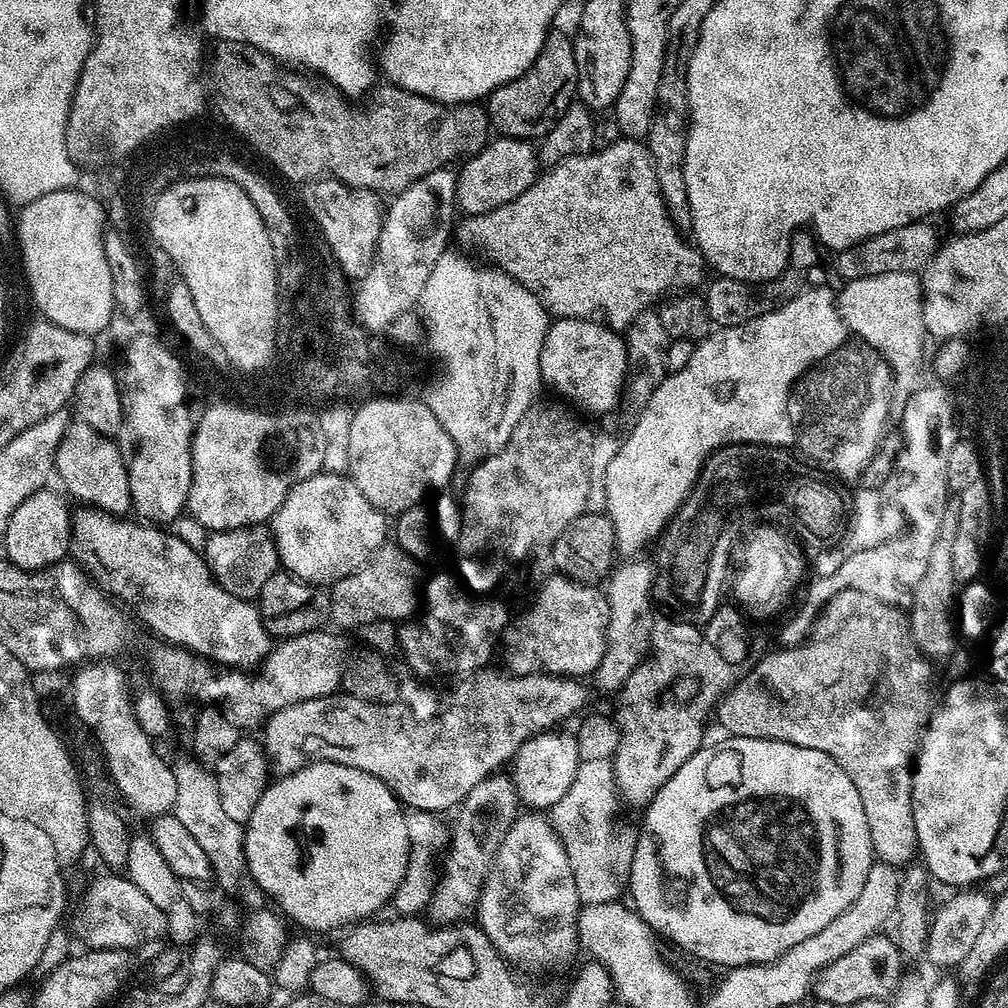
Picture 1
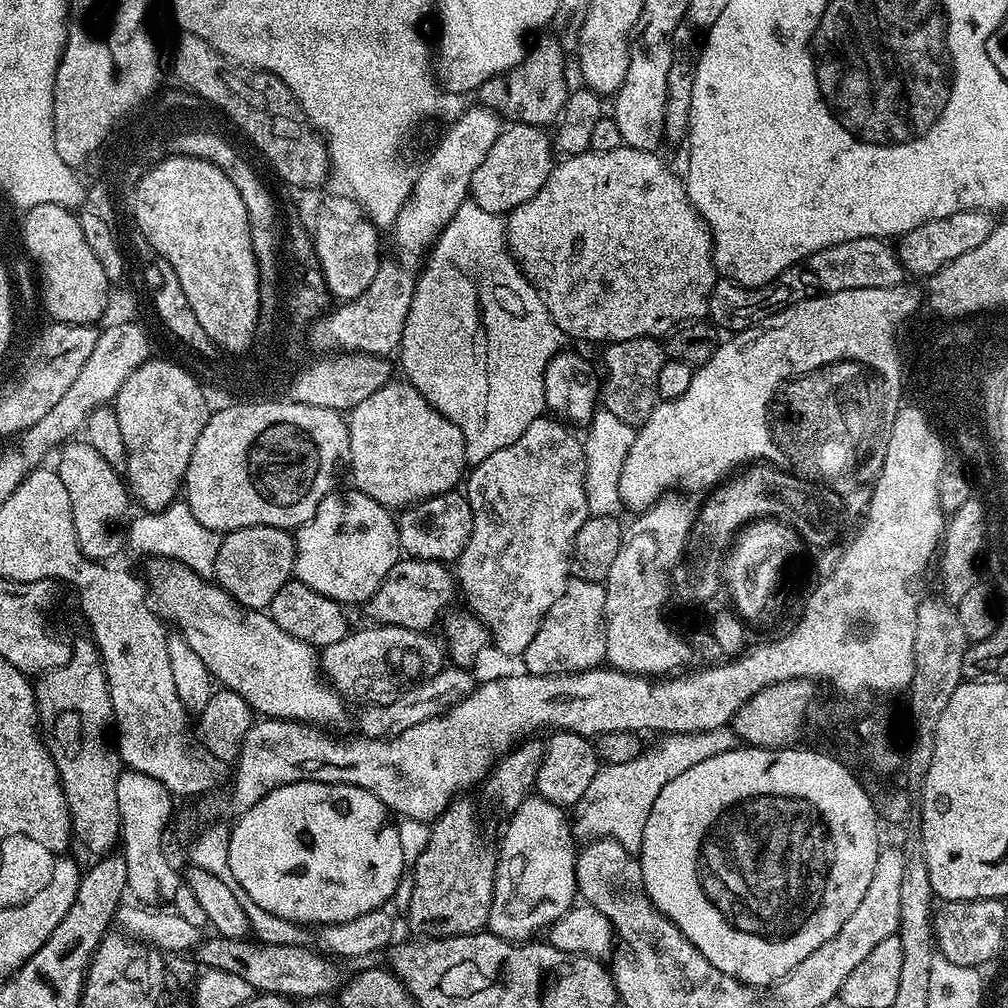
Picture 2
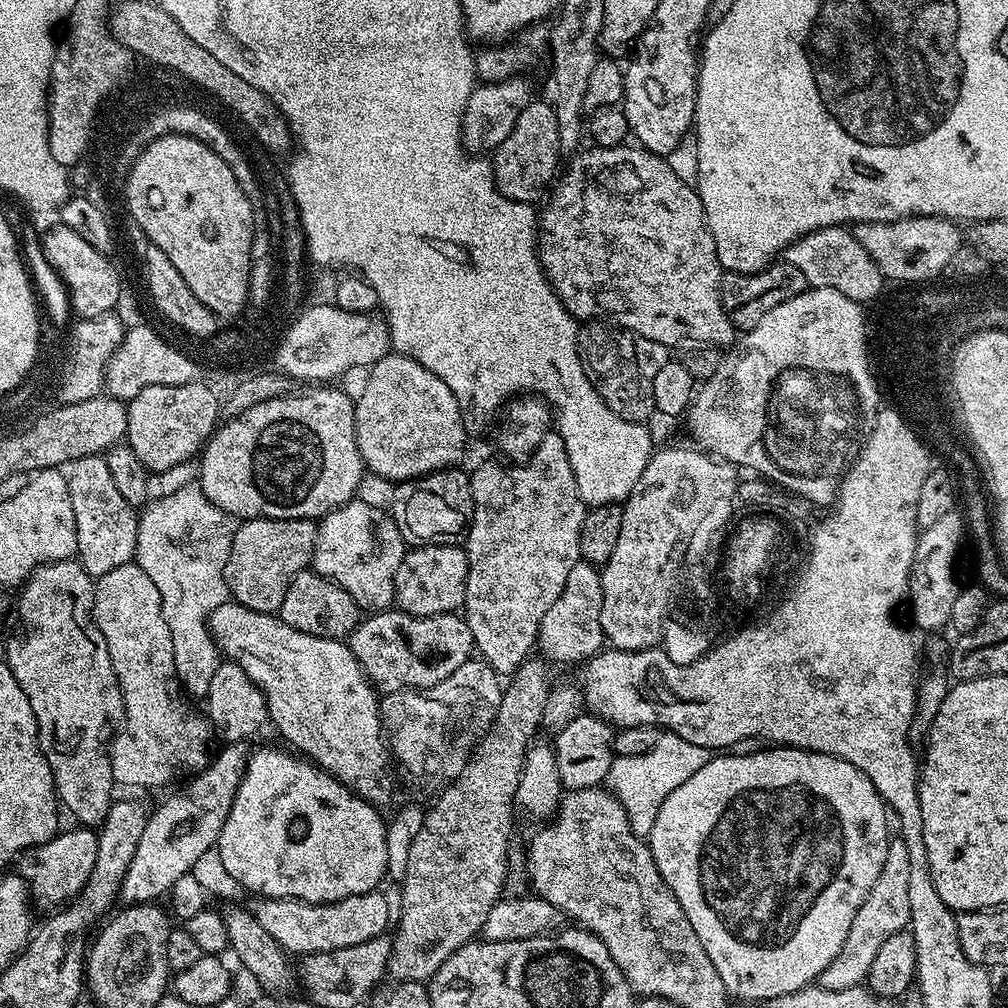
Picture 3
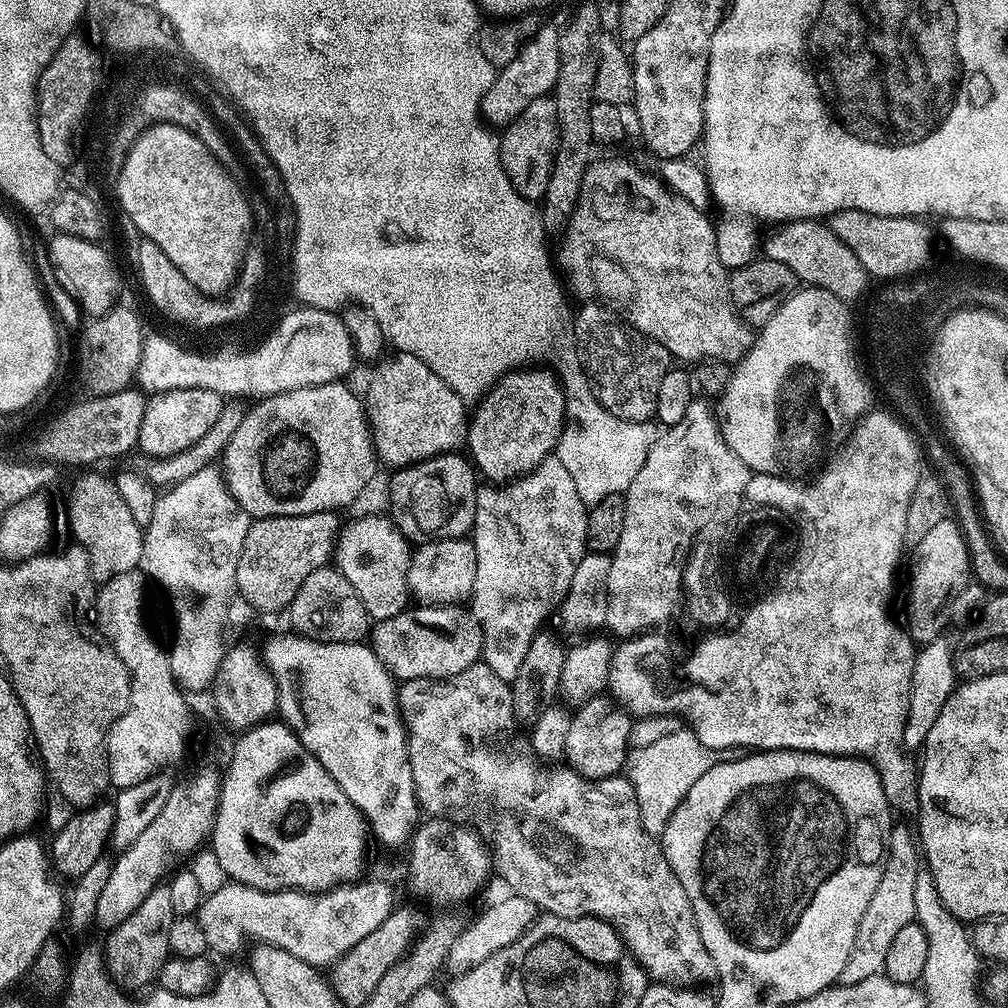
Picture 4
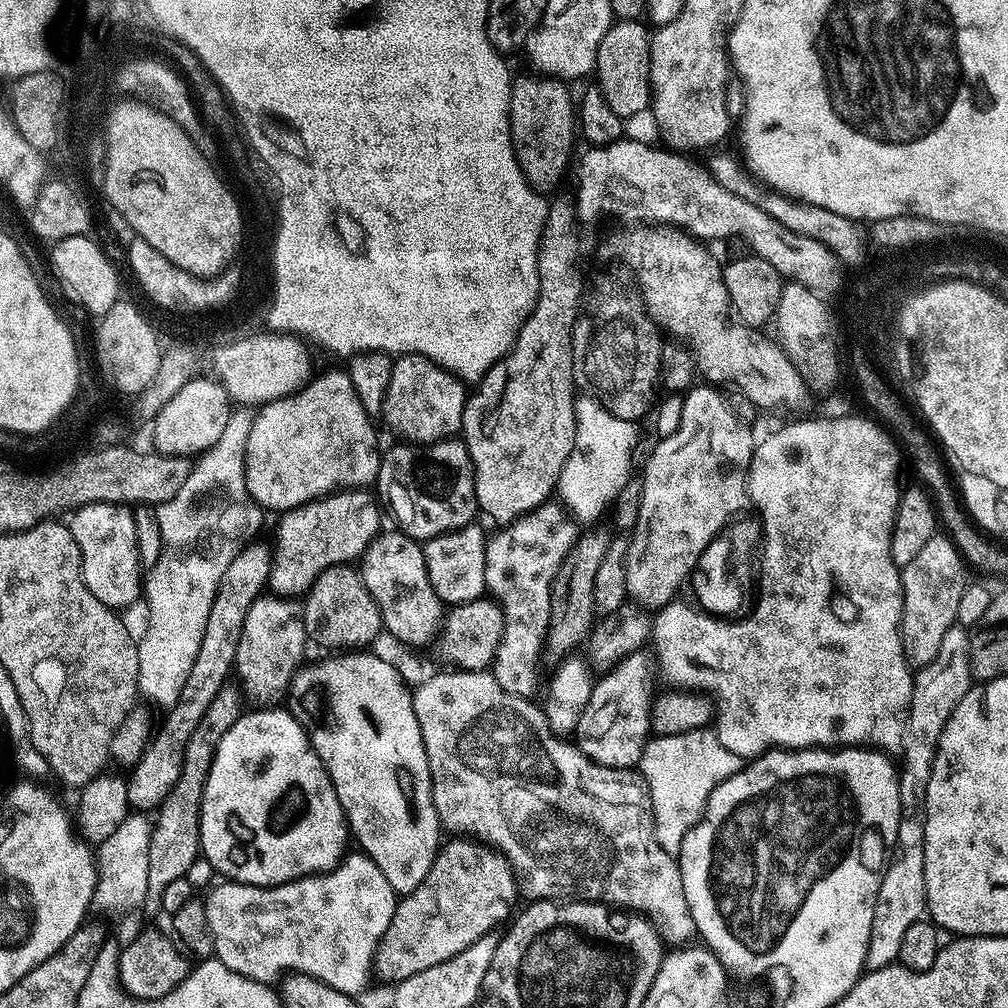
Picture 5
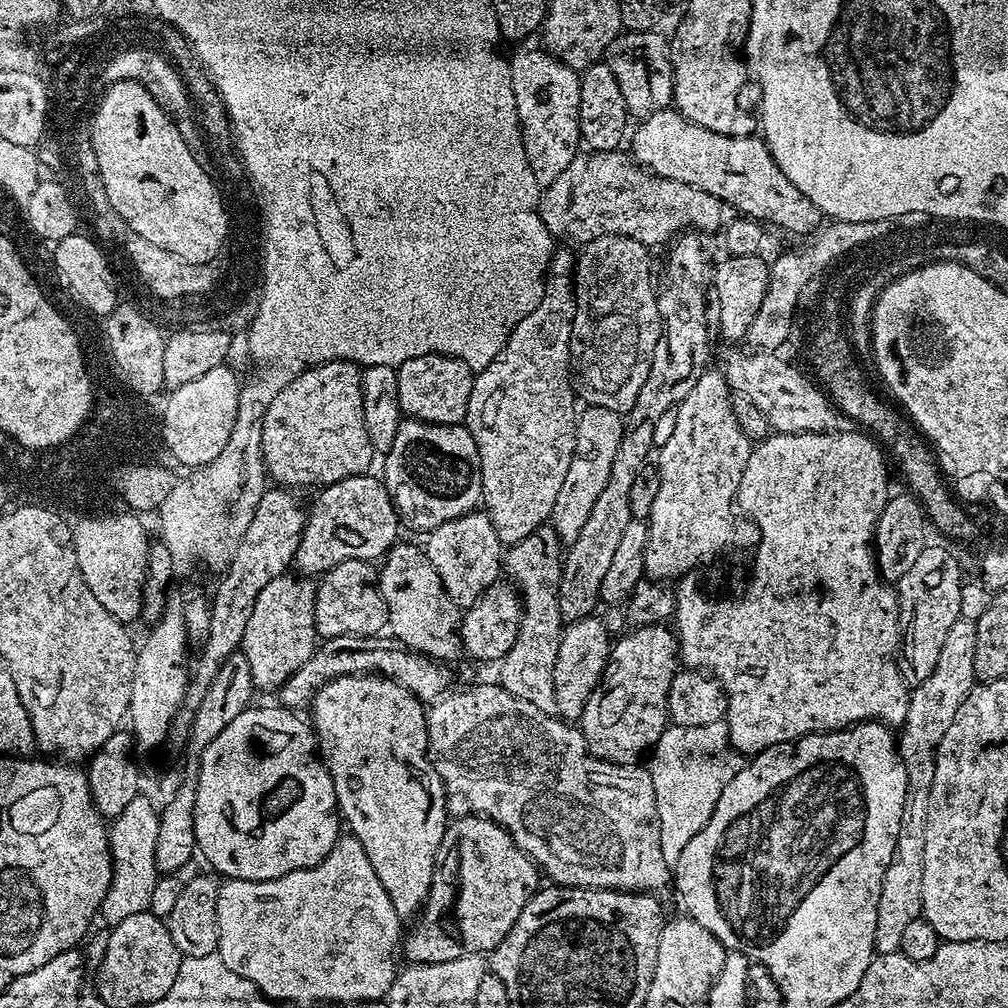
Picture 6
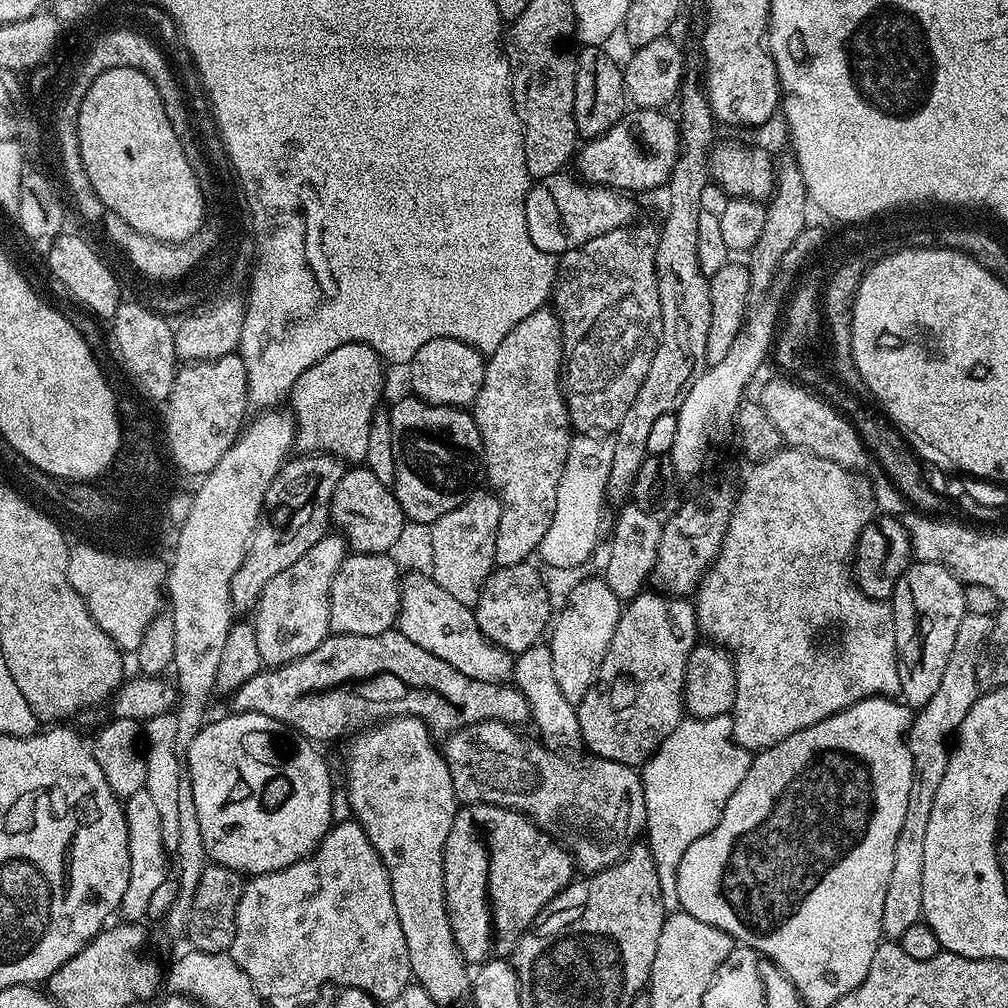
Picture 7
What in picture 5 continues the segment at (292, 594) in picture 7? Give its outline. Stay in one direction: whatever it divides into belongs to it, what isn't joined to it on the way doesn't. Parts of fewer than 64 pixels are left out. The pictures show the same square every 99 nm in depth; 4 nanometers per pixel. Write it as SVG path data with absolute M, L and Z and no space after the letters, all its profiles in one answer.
M261 595L254 606L250 606L250 614L246 614L246 626L242 626L242 638L238 642L234 676L241 693L247 699L249 696L256 706L279 705L280 699L288 696L292 677L305 659L304 644L308 643L303 607L292 598Z

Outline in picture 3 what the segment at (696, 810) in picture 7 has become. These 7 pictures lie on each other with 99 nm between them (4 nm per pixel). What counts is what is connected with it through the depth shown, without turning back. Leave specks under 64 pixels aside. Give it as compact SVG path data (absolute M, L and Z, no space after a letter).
M661 734L658 742L654 742L654 746L646 750L646 754L616 756L613 759L606 784L626 810L628 825L636 836L648 837L654 826L654 818L658 818L662 802L666 802L666 798L674 794L674 790L678 790L678 786L682 786L686 778L698 774L698 770L702 770L709 759L709 749L694 746L694 742L686 742L686 738L671 734Z

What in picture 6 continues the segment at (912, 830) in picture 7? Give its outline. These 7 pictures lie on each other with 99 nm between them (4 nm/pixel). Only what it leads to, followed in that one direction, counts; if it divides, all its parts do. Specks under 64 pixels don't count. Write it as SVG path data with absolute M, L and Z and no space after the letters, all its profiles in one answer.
M956 620L950 626L950 634L946 634L946 643L938 654L938 663L934 666L934 674L930 678L919 681L911 689L908 698L906 718L898 732L898 747L902 766L906 766L906 802L902 810L902 822L898 826L898 842L894 846L894 854L886 874L882 878L882 894L878 898L878 922L874 930L874 946L879 954L890 954L900 950L902 933L909 922L921 919L922 916L922 870L924 869L924 847L926 846L926 814L930 806L930 786L934 786L934 766L936 765L936 747L942 742L942 734L950 730L950 722L954 722L954 714L958 714L958 706L970 694L972 685L977 683L974 674L974 646L976 645L975 620Z

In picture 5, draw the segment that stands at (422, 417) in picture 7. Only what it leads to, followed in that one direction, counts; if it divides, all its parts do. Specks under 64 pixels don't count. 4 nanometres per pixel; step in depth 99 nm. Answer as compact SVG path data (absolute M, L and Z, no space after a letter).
M449 438L440 440L437 444L415 445L411 442L396 442L389 452L385 451L380 457L380 474L378 477L378 488L384 491L384 496L388 499L388 508L392 511L392 516L397 520L399 531L405 532L407 536L412 537L417 542L427 542L433 540L435 536L441 536L447 532L453 532L459 528L465 528L466 525L473 523L478 516L478 505L476 502L476 471L472 465L472 459L468 453L468 448L464 444L463 439Z

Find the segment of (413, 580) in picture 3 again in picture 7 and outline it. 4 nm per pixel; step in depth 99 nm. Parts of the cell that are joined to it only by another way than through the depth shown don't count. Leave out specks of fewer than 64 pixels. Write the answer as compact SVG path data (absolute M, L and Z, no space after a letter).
M474 490L461 502L450 514L442 514L431 524L433 534L433 562L430 575L446 594L451 594L462 606L475 609L480 602L480 591L486 582L488 575L497 567L496 555L494 554L494 542L498 534L498 522L500 521L500 497L491 490Z

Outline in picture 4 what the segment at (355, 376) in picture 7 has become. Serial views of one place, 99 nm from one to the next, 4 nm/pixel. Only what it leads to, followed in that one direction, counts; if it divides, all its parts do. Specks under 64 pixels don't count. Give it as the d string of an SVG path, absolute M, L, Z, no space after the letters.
M337 382L335 384L319 384L318 386L310 386L309 388L299 388L298 390L290 390L289 392L279 392L273 396L265 396L259 402L253 403L256 404L253 406L249 412L245 411L241 415L240 423L236 425L235 428L231 429L230 435L228 437L228 444L224 447L224 455L222 457L222 471L224 473L224 480L228 483L228 488L234 494L236 501L242 506L242 510L246 510L249 516L253 518L259 518L262 516L305 516L306 514L314 514L315 512L336 512L344 508L347 504L352 504L360 495L364 492L364 487L371 482L372 479L376 476L376 464L378 465L378 457L376 454L376 448L372 445L372 430L368 426L368 418L366 415L366 409L362 403L361 397L358 395L355 396L350 389L347 388L347 383Z

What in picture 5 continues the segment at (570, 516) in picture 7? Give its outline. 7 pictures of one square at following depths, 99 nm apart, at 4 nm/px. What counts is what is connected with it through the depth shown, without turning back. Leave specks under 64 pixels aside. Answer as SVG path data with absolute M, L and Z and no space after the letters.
M577 395L576 433L571 463L580 464L580 480L561 479L558 494L567 511L581 525L592 526L600 515L607 513L618 498L618 490L633 475L632 451L636 448L637 425L623 420L603 408L592 396Z

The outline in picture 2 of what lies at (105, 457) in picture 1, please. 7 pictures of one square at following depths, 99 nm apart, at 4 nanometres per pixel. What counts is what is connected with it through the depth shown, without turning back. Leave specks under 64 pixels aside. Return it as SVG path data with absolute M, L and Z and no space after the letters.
M76 438L63 445L59 449L59 456L60 465L58 465L58 471L62 478L62 483L70 493L70 504L74 510L74 528L78 534L80 548L89 560L111 561L113 559L112 555L119 550L120 544L122 548L122 533L125 531L126 521L130 516L130 511L128 512L129 489L126 487L121 473L116 472L114 466L94 446L88 444L87 439Z

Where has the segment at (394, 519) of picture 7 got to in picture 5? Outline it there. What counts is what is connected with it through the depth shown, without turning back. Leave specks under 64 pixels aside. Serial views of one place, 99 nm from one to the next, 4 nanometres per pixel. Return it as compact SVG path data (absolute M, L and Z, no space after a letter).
M341 490L283 513L276 528L276 544L271 545L272 569L267 587L281 598L300 598L330 566L359 561L382 528L380 508L370 493L368 490Z

